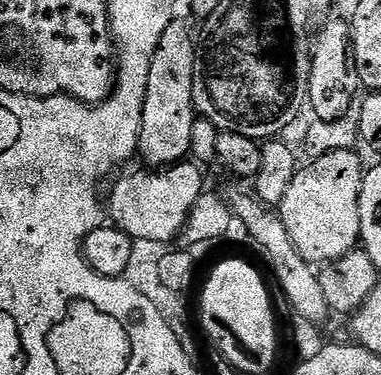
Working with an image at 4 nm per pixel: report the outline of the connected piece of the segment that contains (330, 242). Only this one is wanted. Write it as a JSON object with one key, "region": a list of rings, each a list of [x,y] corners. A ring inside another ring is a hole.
{"region":[[[348,149],[336,150],[324,154],[318,159],[311,159],[306,165],[299,167],[296,178],[292,178],[292,186],[288,186],[288,194],[284,194],[280,205],[280,215],[288,234],[292,234],[292,242],[296,242],[296,250],[311,264],[321,266],[338,260],[344,254],[355,251],[360,244],[360,190],[364,167],[357,151]]]}

